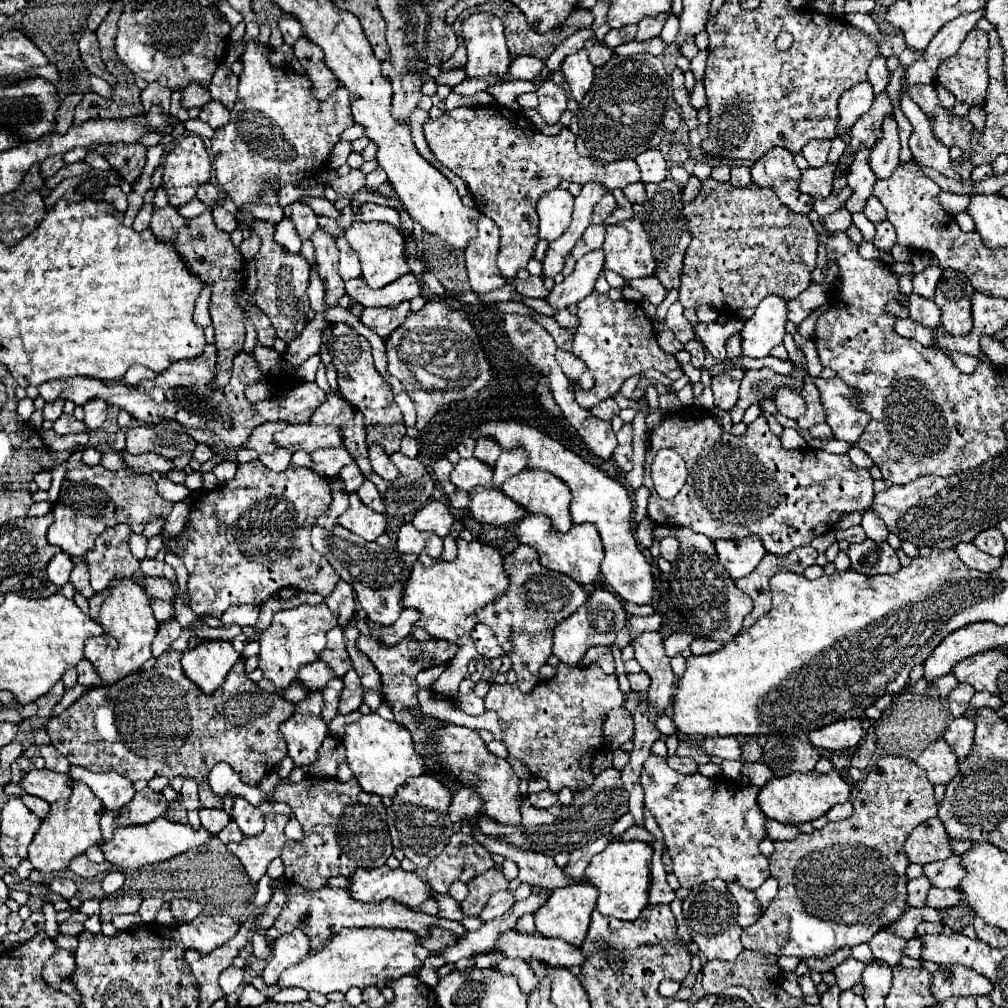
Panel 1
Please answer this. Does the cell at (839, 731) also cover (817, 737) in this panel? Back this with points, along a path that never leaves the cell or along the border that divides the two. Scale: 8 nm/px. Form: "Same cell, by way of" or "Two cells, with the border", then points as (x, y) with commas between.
Same cell, by way of (828, 733)

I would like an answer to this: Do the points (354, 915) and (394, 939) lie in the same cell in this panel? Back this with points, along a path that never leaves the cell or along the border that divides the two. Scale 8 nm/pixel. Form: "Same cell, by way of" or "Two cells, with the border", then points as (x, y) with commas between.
Two cells, with the border (310, 950), (321, 950), (327, 943), (327, 940), (334, 936), (334, 933), (340, 932), (342, 929), (401, 929), (416, 932), (418, 937)

